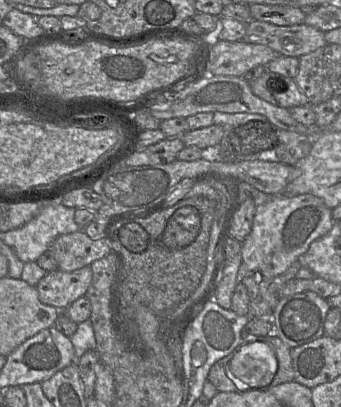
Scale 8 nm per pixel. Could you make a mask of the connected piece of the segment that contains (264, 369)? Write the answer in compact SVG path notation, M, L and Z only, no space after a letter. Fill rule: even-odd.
M261 341L242 342L233 352L228 371L251 388L264 388L273 380L278 361L272 348Z

